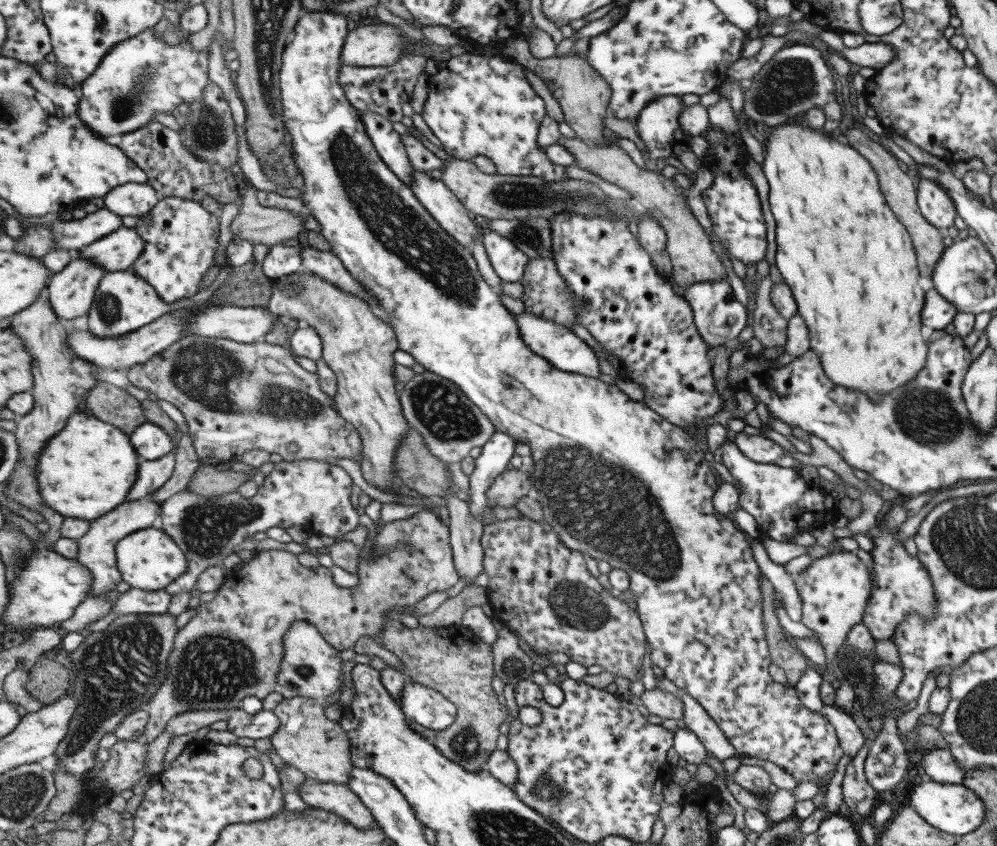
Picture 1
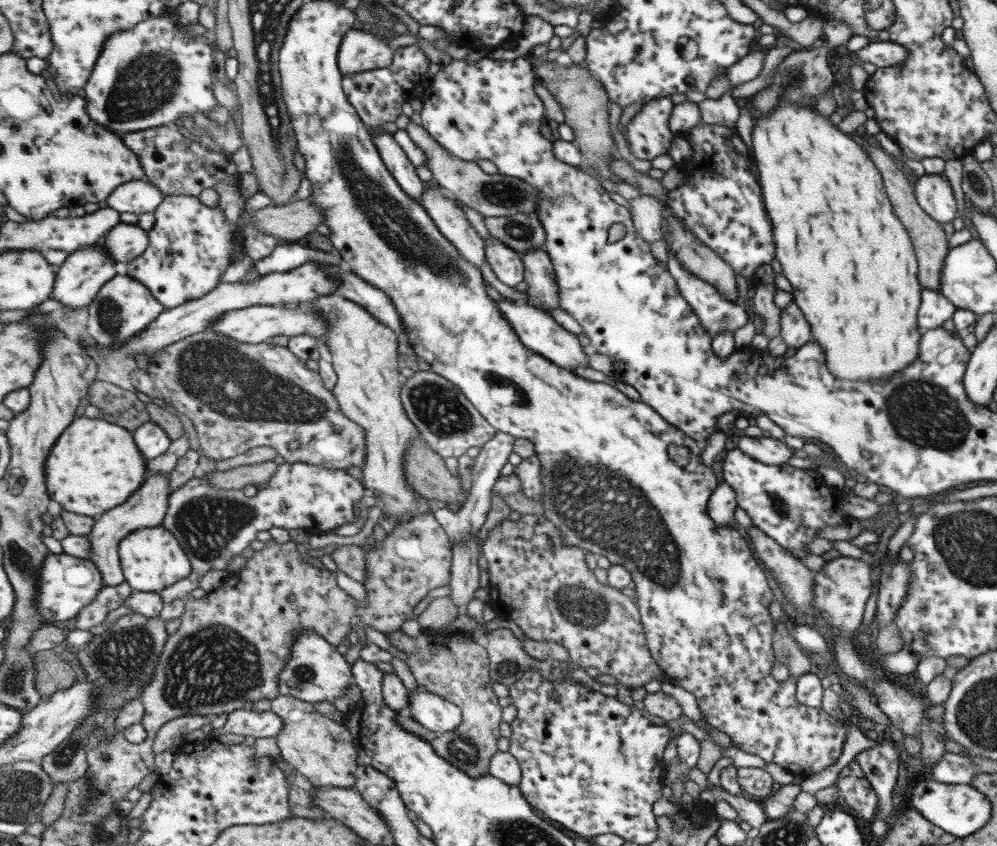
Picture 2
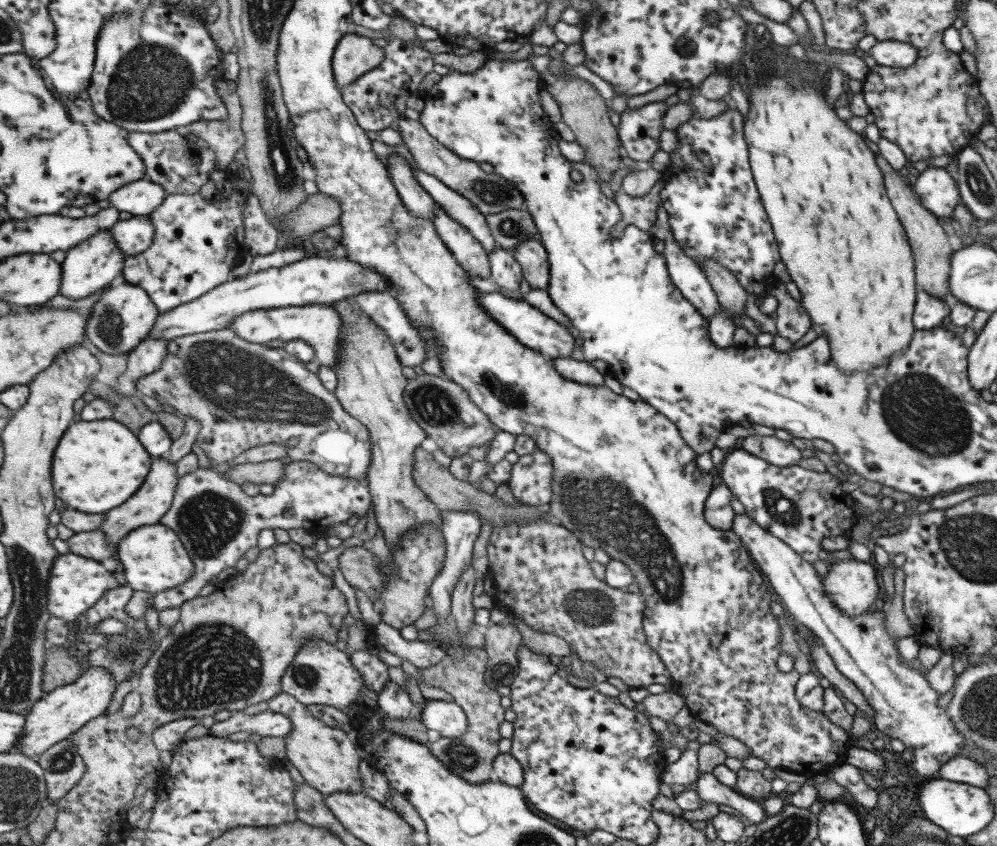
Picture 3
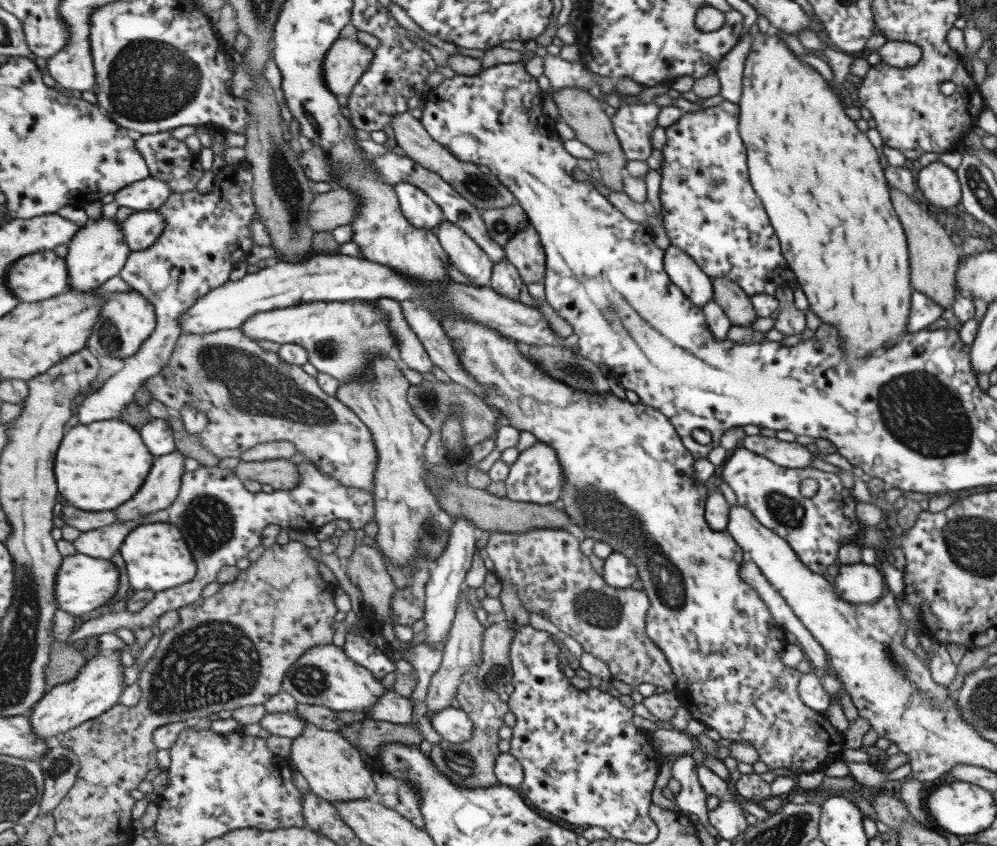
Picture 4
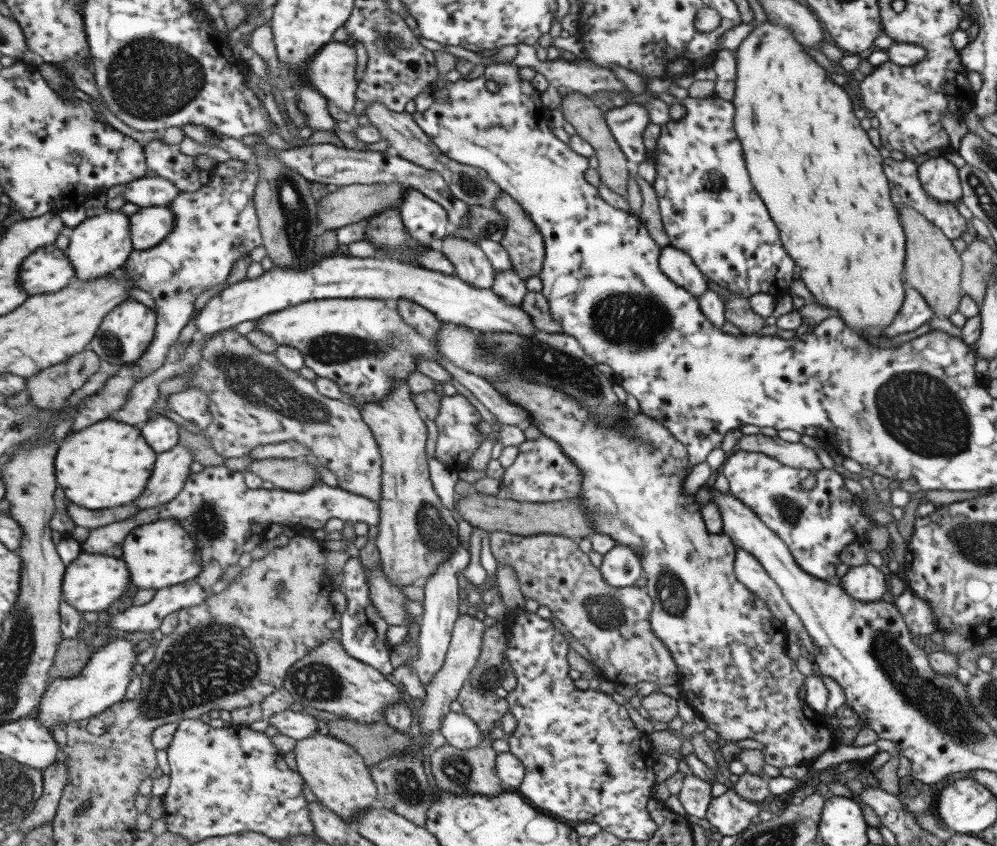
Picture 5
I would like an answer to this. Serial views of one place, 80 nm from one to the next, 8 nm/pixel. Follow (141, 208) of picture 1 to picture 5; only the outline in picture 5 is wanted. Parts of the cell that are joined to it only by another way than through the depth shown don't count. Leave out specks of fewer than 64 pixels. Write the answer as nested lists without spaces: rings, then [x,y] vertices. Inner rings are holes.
[[[159,176],[143,177],[126,186],[125,201],[140,208],[167,207],[181,194],[171,180]]]

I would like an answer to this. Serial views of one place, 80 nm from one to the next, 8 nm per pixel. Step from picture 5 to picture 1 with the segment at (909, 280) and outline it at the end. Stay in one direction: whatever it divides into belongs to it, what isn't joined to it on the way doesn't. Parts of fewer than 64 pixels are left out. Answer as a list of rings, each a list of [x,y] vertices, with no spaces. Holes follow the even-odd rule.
[[[845,129],[840,134],[840,140],[845,145],[851,147],[853,151],[857,151],[859,155],[863,156],[863,159],[867,160],[867,163],[871,165],[871,169],[875,171],[877,183],[879,183],[879,191],[883,193],[886,205],[891,209],[895,218],[905,227],[911,239],[916,255],[918,273],[930,279],[930,274],[933,268],[935,268],[935,262],[939,260],[939,256],[941,256],[941,252],[944,249],[941,242],[944,232],[931,226],[918,211],[913,180],[908,178],[907,174],[897,166],[897,159],[889,152],[885,145],[872,142],[861,130]]]

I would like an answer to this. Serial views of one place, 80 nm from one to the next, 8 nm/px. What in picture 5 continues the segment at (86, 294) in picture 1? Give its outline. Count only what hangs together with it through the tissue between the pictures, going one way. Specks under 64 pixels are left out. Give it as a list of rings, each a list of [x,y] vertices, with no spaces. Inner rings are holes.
[[[106,208],[99,215],[86,218],[73,228],[66,254],[69,256],[71,264],[75,265],[76,279],[97,280],[113,275],[115,270],[125,267],[134,250],[130,216],[120,210]]]

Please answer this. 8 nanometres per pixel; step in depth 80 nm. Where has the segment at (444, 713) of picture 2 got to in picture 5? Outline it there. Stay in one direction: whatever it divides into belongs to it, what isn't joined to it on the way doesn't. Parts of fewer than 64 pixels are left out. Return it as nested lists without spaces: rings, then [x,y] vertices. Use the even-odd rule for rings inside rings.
[[[449,712],[441,723],[440,732],[451,746],[461,750],[483,744],[480,726],[465,712]]]

